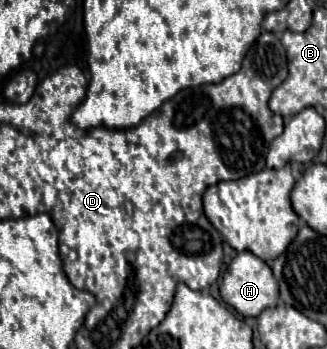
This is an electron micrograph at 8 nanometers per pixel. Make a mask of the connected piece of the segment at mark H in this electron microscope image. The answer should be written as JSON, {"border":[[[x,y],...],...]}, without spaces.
{"border":[[[244,251],[244,253],[238,253],[232,259],[232,263],[228,265],[226,273],[222,275],[220,295],[222,300],[226,301],[230,307],[234,307],[240,315],[244,315],[244,317],[258,317],[260,311],[264,311],[268,307],[276,307],[279,287],[277,280],[272,275],[272,269],[262,259],[258,259],[256,255]]]}

